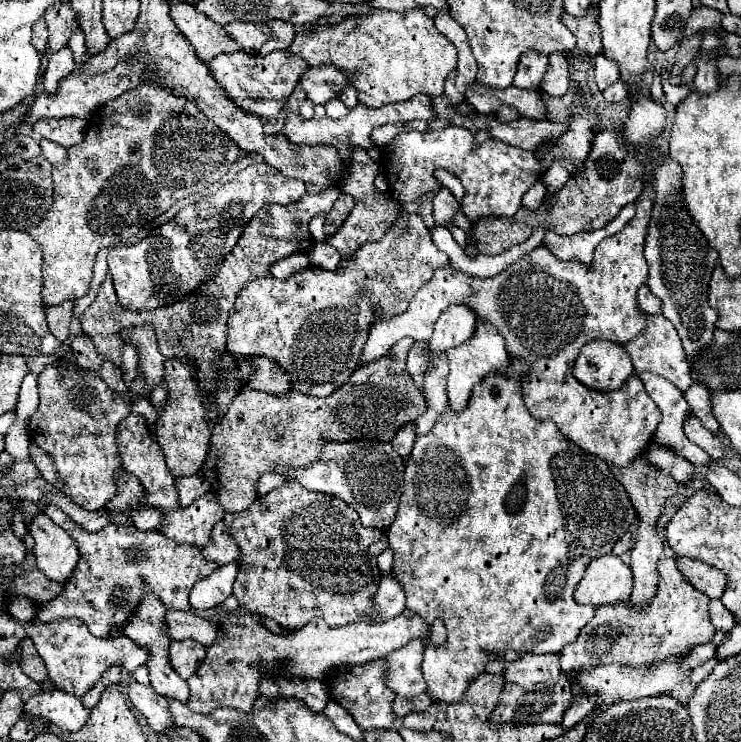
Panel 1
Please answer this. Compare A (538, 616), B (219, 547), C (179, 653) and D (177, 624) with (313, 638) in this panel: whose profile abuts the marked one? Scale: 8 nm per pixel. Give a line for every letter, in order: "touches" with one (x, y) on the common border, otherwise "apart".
A: touches (418, 616)
B: apart
C: touches (200, 664)
D: touches (217, 636)

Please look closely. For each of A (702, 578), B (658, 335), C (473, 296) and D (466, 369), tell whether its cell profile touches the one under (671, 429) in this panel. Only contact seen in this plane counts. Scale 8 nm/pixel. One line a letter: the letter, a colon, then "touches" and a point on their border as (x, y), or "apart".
A: apart
B: touches (661, 376)
C: touches (652, 400)
D: apart

